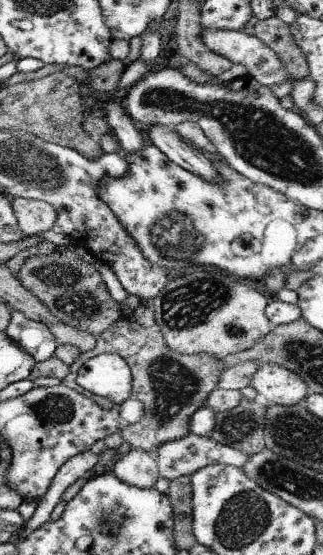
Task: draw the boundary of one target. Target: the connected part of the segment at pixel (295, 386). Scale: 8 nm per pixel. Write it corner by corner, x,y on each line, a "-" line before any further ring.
275,364
258,366
250,386
255,389
258,399
268,405
301,404
307,394
305,384
297,375

